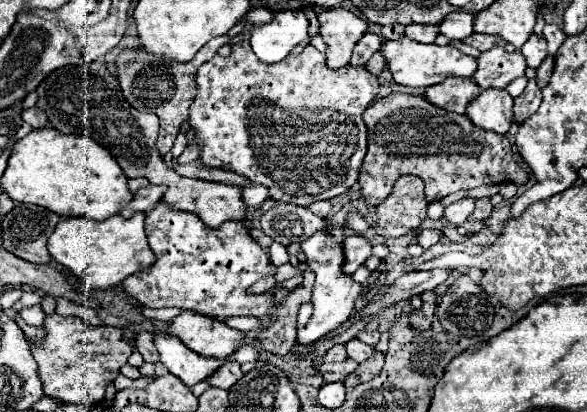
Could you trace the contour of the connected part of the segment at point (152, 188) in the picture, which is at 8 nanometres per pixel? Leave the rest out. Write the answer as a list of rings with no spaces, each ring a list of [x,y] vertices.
[[[147,185],[147,187],[135,191],[133,195],[135,195],[133,201],[121,211],[121,215],[123,215],[125,219],[129,219],[135,211],[147,211],[147,209],[155,207],[155,205],[161,201],[163,187],[159,187],[159,185]]]

